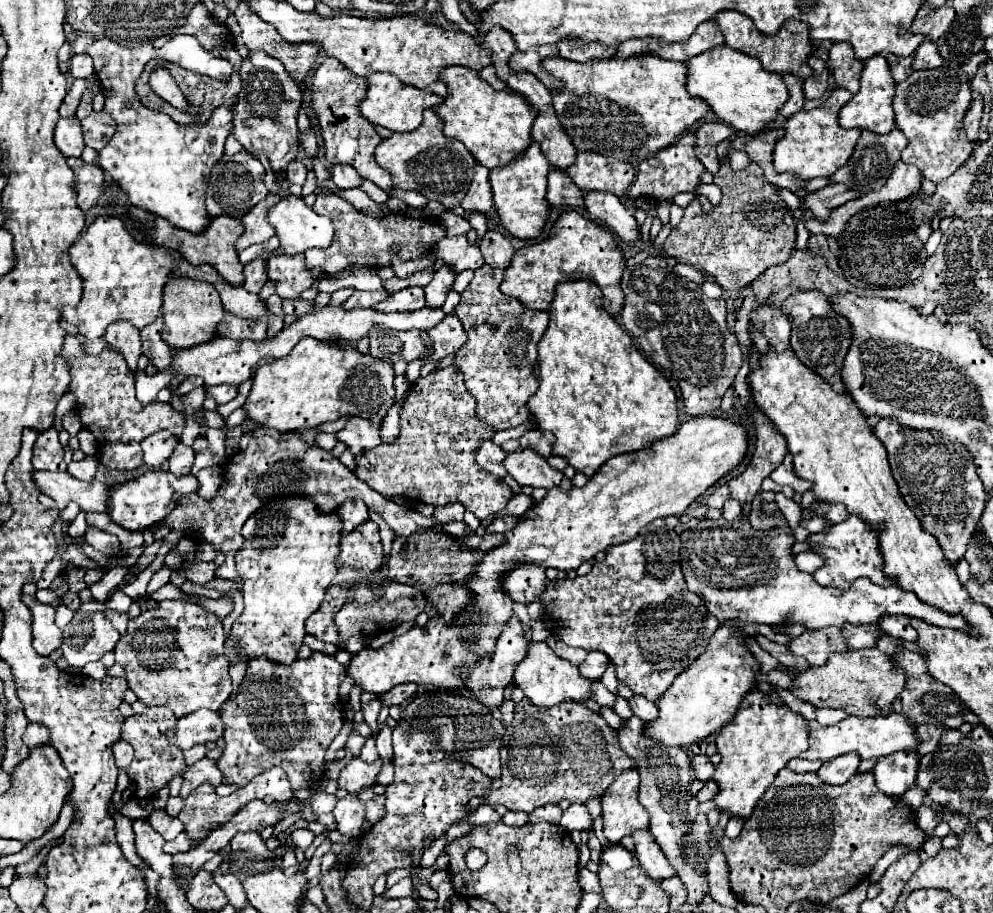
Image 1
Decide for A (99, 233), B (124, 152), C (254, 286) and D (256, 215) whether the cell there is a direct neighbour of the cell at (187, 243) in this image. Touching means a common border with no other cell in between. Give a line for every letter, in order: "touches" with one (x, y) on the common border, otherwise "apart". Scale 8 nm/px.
A: touches (170, 249)
B: touches (189, 230)
C: touches (243, 275)
D: touches (240, 235)

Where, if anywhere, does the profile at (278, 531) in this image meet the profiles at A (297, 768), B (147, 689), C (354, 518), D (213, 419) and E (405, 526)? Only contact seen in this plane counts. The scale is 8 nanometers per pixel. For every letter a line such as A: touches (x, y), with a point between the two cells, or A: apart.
A: touches (273, 660)
B: touches (225, 650)
C: touches (340, 520)
D: apart
E: touches (269, 502)

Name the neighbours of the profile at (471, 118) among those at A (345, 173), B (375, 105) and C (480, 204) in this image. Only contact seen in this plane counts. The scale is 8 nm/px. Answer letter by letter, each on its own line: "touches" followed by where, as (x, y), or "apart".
A: apart
B: touches (438, 105)
C: touches (483, 165)

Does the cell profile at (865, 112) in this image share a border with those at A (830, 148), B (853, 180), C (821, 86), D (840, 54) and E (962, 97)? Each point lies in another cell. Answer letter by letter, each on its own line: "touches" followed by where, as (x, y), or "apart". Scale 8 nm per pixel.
A: touches (840, 123)
B: touches (878, 132)
C: apart
D: touches (860, 78)
E: touches (892, 105)

